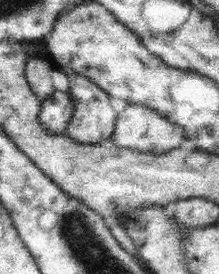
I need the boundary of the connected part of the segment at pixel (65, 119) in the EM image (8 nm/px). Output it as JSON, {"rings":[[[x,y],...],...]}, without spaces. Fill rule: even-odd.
{"rings":[[[54,90],[42,102],[40,122],[48,132],[62,134],[68,122],[72,119],[72,113],[74,113],[74,100],[72,100],[70,92],[68,90]]]}

